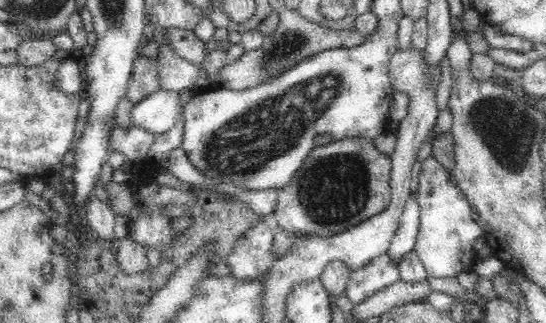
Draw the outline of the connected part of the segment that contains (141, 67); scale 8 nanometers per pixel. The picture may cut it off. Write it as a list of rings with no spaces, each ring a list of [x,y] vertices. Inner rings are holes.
[[[140,55],[133,61],[133,71],[126,84],[126,99],[134,104],[139,103],[158,89],[161,89],[158,63],[153,58]]]

